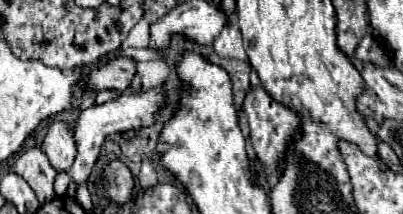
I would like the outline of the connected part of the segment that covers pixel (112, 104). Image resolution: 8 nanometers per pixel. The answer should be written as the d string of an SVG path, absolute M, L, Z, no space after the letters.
M152 87L146 93L140 95L120 95L114 101L108 101L104 105L92 105L88 109L82 109L74 121L72 127L72 135L76 139L76 157L73 165L69 169L71 182L68 186L66 195L68 197L75 197L76 189L81 183L86 183L88 175L92 173L92 167L100 155L102 143L108 135L112 133L126 133L130 129L138 129L144 125L152 125L154 123L154 113L158 113L164 107L162 103L162 87Z

